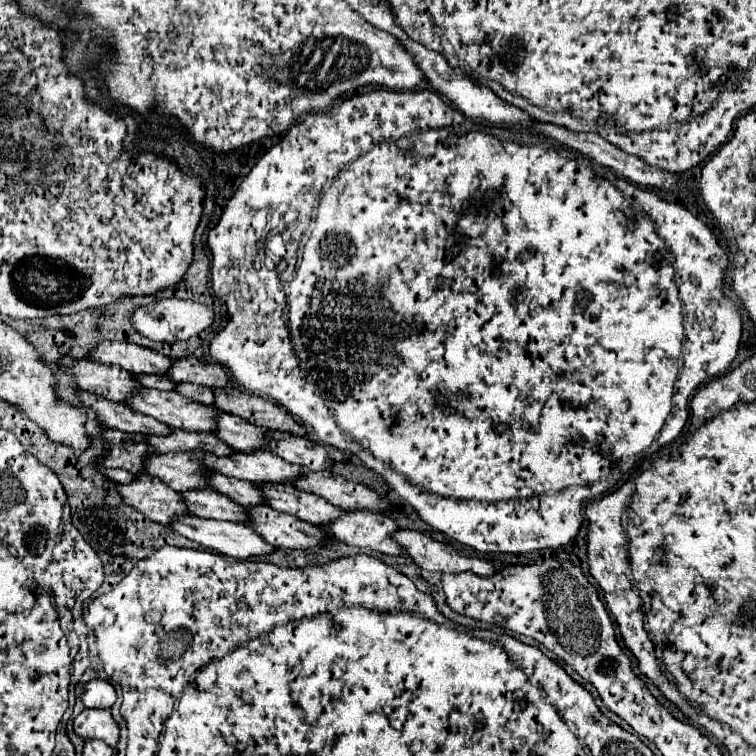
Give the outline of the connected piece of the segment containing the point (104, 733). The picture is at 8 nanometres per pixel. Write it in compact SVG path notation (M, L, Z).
M84 709L74 719L74 733L82 739L100 739L114 747L120 731L108 709Z

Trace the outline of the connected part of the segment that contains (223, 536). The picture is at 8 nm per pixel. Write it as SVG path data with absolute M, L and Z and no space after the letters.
M180 515L168 527L190 541L196 541L204 549L212 549L234 559L268 555L274 551L270 543L264 543L264 539L260 539L260 535L244 523L224 523L196 515Z

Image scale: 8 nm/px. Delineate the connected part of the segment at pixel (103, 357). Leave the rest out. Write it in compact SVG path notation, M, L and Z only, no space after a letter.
M100 341L98 345L92 347L90 359L104 365L118 365L130 373L158 373L158 375L166 373L172 363L170 357L130 341L128 343Z

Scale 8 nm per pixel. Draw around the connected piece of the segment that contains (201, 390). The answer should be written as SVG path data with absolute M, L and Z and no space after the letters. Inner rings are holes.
M176 383L176 389L180 395L192 399L192 401L198 401L198 403L204 403L204 405L212 405L214 403L214 395L212 395L212 389L210 387L204 387L204 385L194 385L194 383Z

